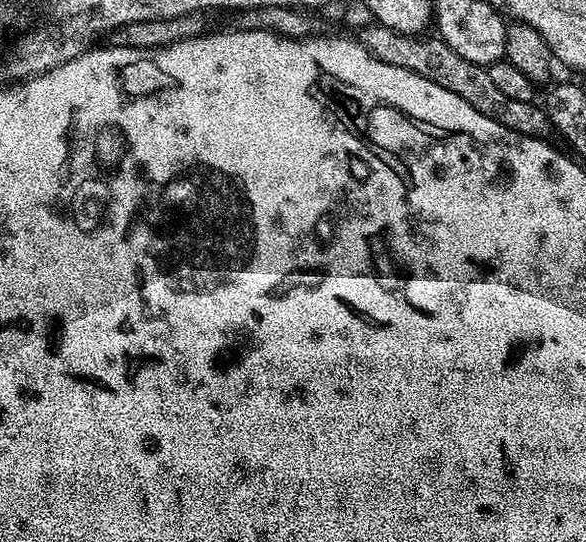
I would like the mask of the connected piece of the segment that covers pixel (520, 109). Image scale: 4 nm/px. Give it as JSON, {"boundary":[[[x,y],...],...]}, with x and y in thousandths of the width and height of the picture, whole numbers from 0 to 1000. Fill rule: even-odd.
{"boundary":[[[630,42],[630,48],[613,63],[613,74],[616,85],[628,98],[638,98],[654,116],[667,116],[667,124],[688,124],[695,131],[708,131],[708,138],[722,138],[722,146],[735,146],[735,153],[749,153],[749,161],[763,161],[763,168],[776,168],[776,175],[783,175],[783,183],[804,190],[804,197],[811,197],[811,205],[817,205],[824,212],[831,212],[831,220],[845,220],[852,227],[858,227],[858,234],[901,253],[930,256],[939,251],[937,216],[922,192],[910,186],[891,190],[887,183],[870,183],[860,168],[852,168],[852,161],[845,161],[829,122],[804,116],[804,109],[790,109],[790,101],[783,101],[783,94],[770,94],[770,87],[763,87],[763,79],[751,68],[744,65],[691,65],[681,57],[667,57],[667,50]]]}

